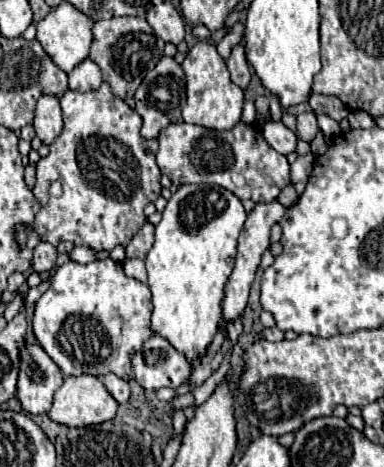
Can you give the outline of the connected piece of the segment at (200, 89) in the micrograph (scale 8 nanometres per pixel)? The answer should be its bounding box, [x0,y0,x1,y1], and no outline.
[181,42,243,130]

